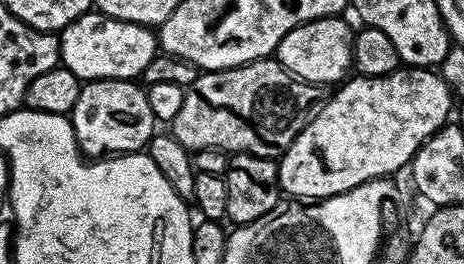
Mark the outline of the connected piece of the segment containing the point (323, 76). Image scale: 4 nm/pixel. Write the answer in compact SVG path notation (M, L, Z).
M344 16L320 17L297 25L277 44L275 59L288 73L310 85L336 86L350 76L353 69L354 30L349 30Z

